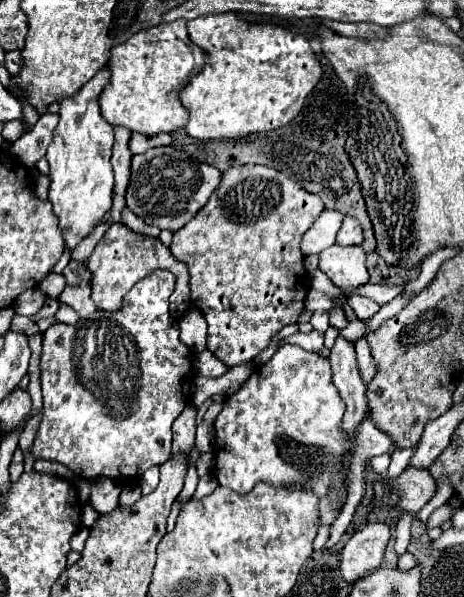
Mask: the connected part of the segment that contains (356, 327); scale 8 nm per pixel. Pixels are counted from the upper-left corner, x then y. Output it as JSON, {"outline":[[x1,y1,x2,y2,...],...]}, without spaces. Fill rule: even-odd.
{"outline":[[355,318,355,320,351,320,349,322,349,326,347,328,343,328,341,330,341,334,343,334,343,338,347,338,347,340,357,340,357,338,361,338,365,332,367,332,367,322,365,320,359,320,359,318]]}

